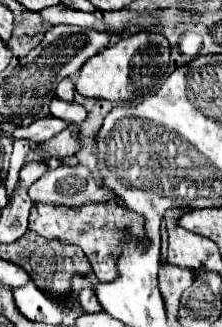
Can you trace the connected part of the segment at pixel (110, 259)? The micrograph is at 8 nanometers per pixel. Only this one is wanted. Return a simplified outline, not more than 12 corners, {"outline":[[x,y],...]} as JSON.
{"outline":[[34,204],[28,228],[80,246],[100,282],[116,278],[120,230],[144,220],[118,204]]}

